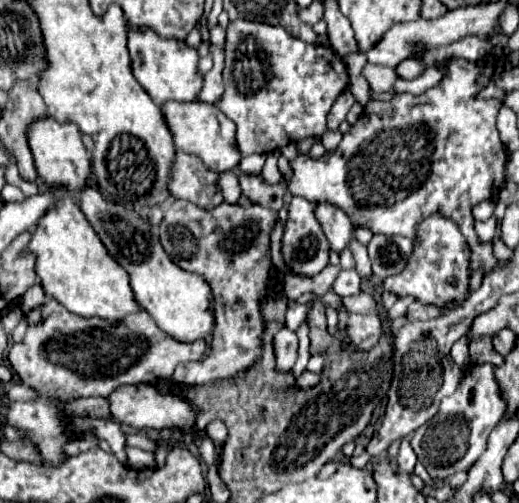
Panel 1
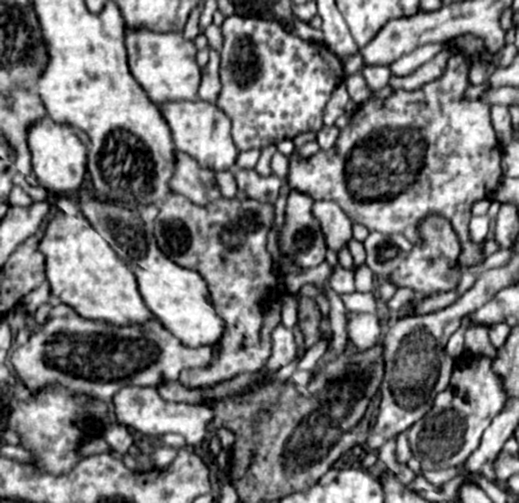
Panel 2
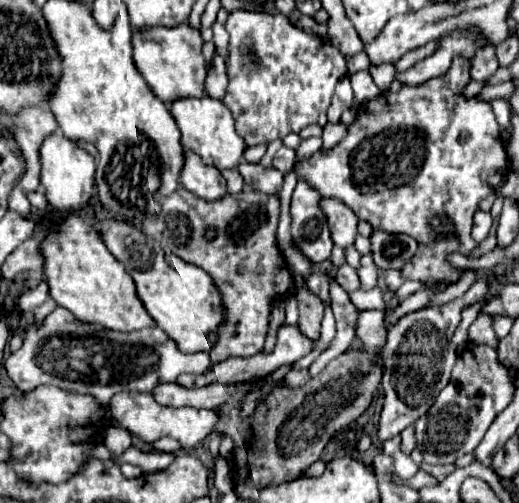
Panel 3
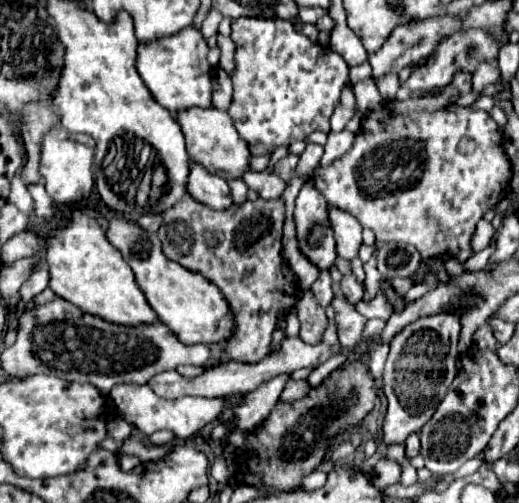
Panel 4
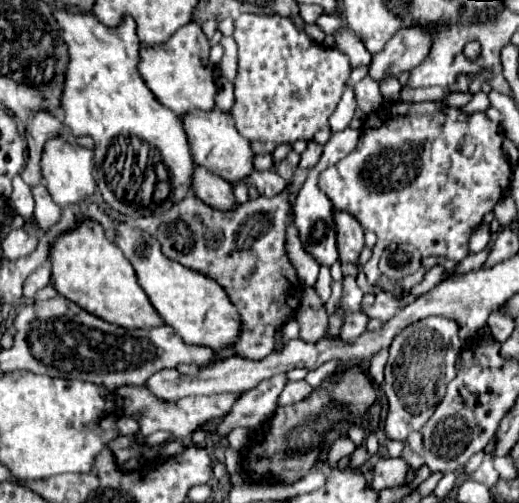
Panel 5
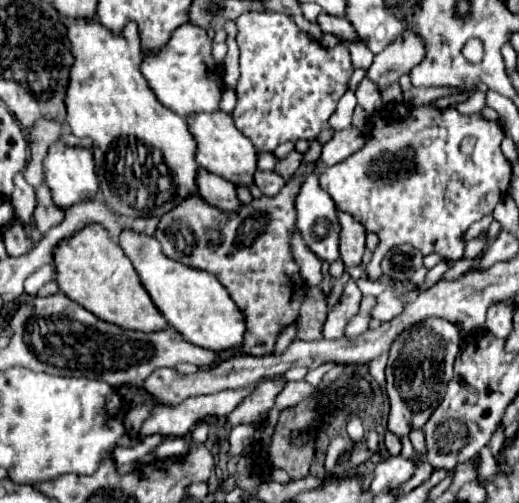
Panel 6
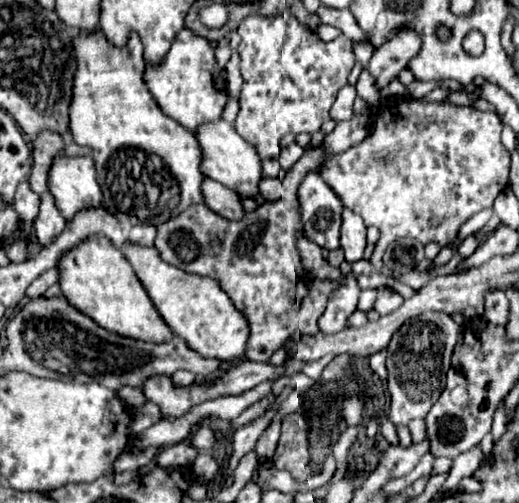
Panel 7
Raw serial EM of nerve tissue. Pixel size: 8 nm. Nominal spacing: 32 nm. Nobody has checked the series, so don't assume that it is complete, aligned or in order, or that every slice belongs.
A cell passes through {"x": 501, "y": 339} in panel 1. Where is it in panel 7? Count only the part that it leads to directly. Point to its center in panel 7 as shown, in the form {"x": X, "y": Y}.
{"x": 496, "y": 304}

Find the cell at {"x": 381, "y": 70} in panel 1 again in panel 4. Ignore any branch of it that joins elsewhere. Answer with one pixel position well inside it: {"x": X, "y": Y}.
{"x": 388, "y": 87}

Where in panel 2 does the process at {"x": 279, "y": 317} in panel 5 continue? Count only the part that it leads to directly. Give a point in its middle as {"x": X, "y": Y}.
{"x": 226, "y": 243}

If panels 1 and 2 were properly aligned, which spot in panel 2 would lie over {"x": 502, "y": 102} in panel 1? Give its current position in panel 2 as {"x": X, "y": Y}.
{"x": 496, "y": 98}

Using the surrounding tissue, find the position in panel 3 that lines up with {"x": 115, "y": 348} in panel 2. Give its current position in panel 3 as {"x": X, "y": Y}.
{"x": 111, "y": 353}

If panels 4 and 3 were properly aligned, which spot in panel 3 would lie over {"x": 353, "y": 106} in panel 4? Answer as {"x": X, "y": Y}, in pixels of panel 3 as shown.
{"x": 351, "y": 97}

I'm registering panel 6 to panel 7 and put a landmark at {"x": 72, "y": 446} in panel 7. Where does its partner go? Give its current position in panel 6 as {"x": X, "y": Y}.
{"x": 71, "y": 439}

